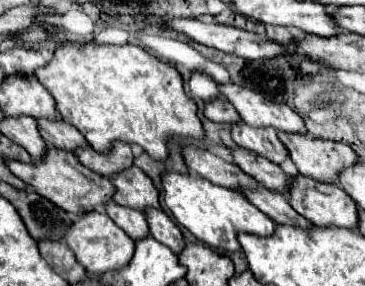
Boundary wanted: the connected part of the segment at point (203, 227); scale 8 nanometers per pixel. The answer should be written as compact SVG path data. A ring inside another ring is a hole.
M178 171L162 173L162 189L164 189L164 203L174 215L174 219L208 247L222 251L240 251L236 231L264 237L274 233L274 221L268 219L260 209L256 209L244 195L240 195L234 189L226 189L198 175Z

